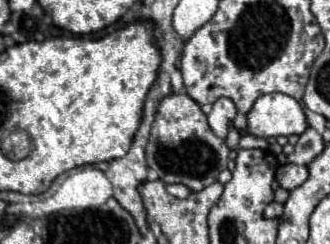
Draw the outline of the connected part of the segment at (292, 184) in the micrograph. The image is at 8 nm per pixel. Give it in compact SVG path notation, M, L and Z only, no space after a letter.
M287 164L287 166L281 166L277 170L277 180L279 184L285 188L285 190L293 190L297 188L299 184L303 184L309 176L309 170L307 166L297 166L297 164Z

